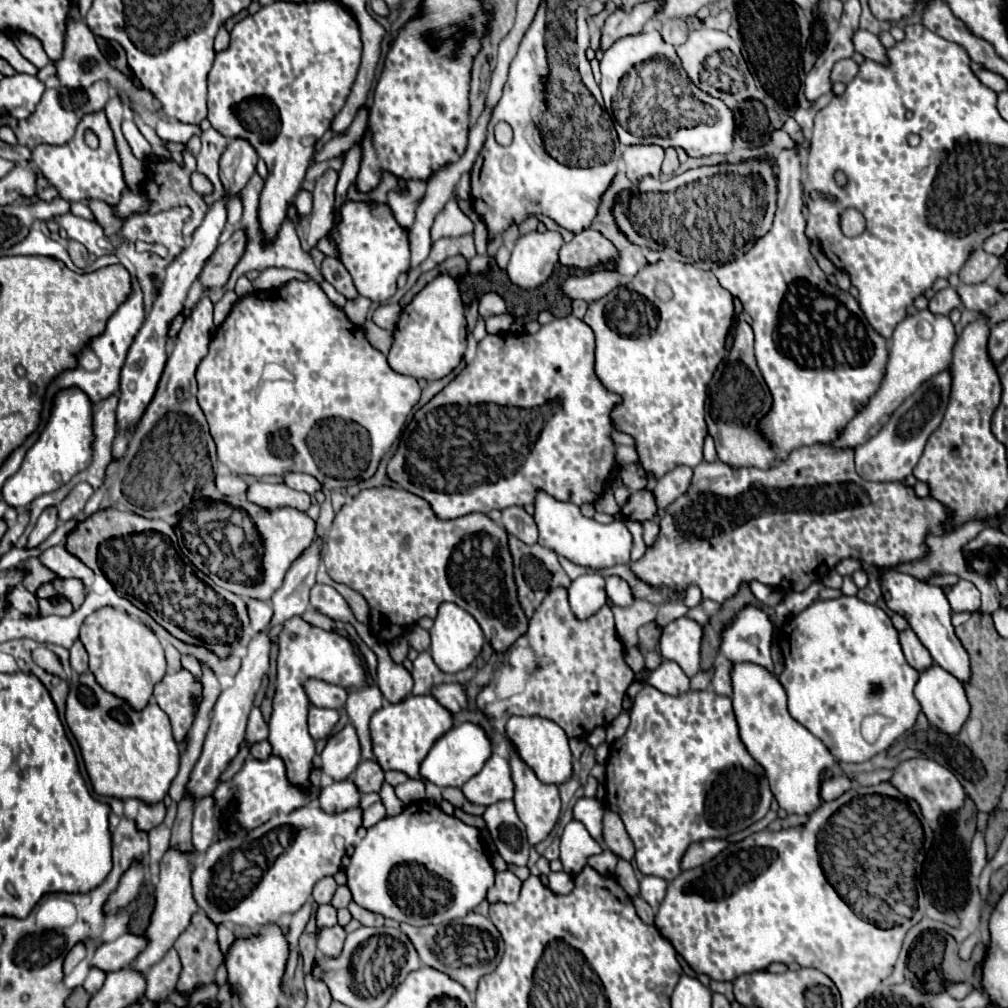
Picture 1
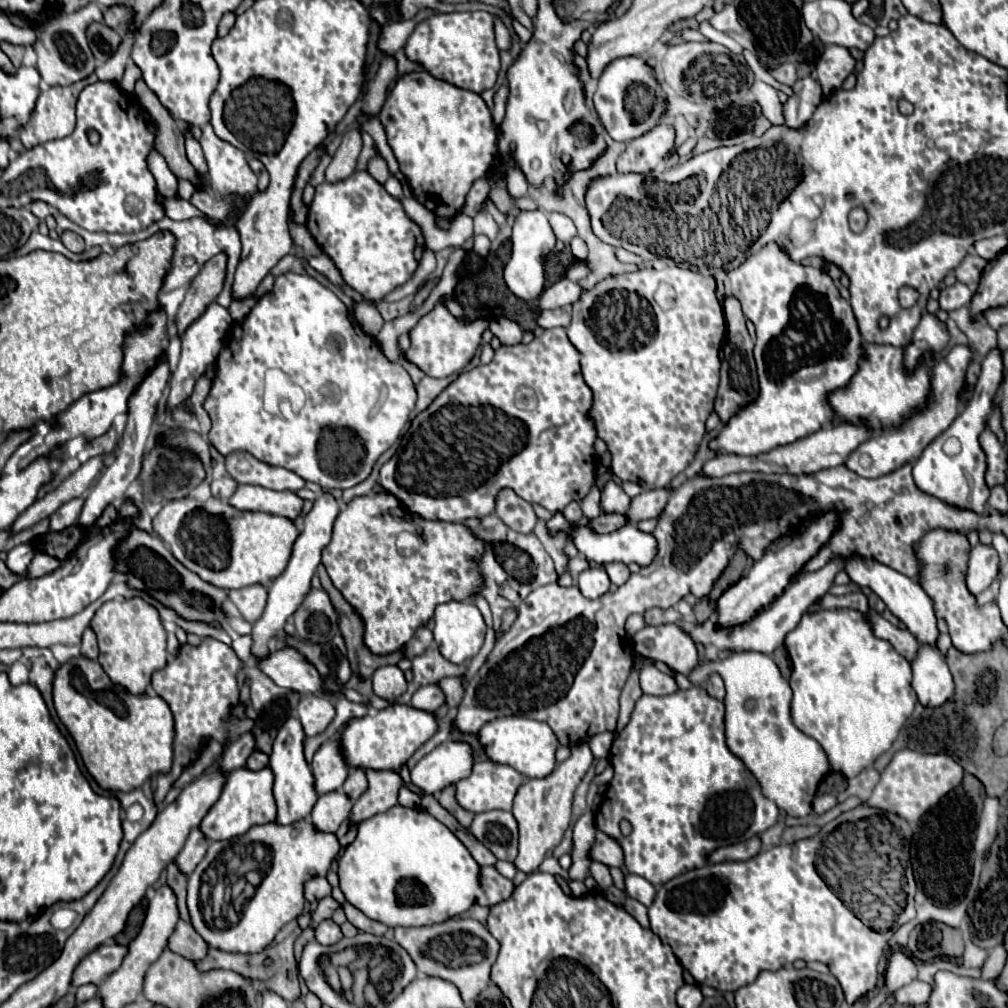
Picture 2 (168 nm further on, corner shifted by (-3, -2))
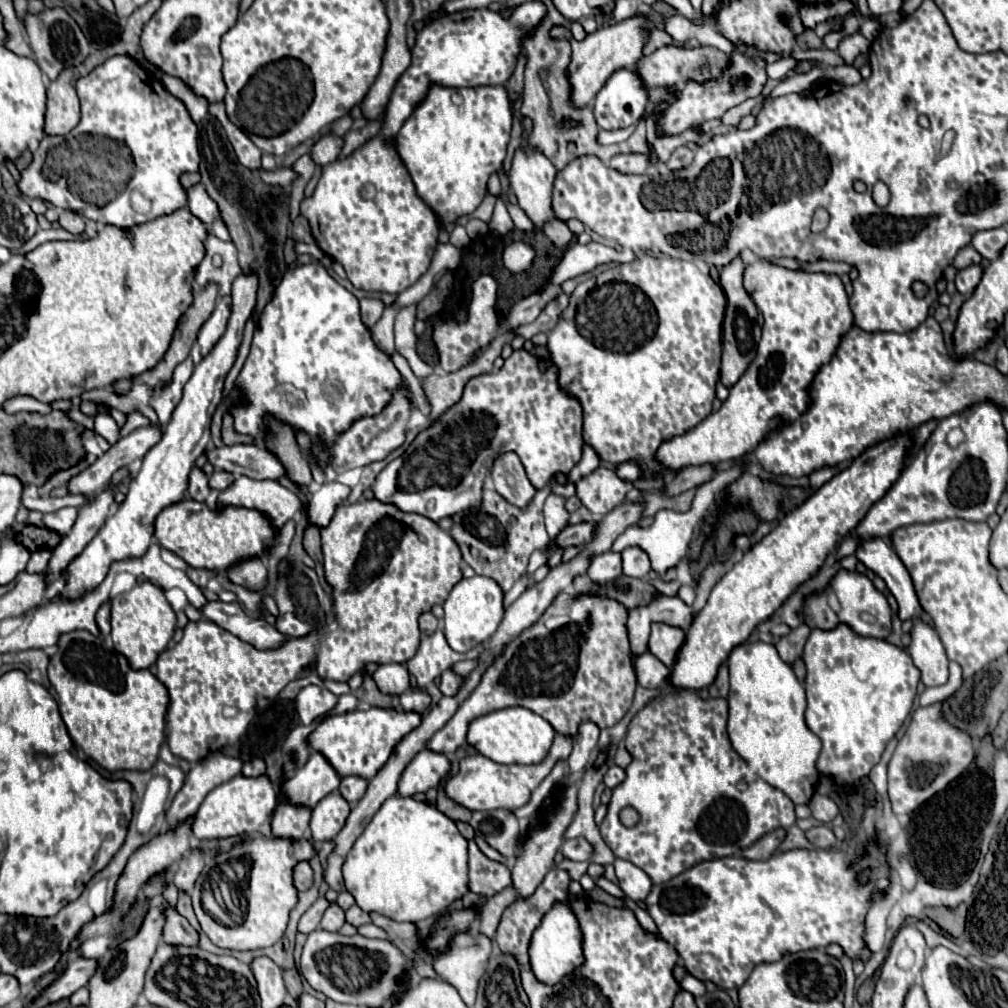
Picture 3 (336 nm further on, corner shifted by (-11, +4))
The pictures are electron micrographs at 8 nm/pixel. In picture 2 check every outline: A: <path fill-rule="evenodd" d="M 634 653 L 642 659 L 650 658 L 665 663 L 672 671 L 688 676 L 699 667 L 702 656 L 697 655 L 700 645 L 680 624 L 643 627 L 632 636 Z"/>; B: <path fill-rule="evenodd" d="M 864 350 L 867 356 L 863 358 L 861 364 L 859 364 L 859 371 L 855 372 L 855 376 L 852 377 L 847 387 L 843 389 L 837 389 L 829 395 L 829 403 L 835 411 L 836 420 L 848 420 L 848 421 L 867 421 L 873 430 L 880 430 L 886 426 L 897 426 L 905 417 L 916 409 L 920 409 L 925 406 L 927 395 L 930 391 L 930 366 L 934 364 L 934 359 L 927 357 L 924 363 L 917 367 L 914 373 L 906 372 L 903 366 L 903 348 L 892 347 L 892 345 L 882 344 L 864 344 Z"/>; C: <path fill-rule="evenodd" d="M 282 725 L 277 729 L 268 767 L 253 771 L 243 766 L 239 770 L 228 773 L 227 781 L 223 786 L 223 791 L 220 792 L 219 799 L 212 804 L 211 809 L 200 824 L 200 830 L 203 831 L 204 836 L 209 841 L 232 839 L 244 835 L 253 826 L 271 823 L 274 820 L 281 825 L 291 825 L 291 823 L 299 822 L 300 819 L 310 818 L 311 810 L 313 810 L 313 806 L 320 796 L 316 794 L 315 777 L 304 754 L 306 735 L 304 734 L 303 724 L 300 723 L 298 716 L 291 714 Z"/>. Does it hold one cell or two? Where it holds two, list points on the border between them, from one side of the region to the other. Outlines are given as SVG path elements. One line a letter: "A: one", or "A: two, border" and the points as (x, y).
A: one
B: one
C: two, border (269, 766), (273, 775), (271, 793), (275, 801), (276, 819)

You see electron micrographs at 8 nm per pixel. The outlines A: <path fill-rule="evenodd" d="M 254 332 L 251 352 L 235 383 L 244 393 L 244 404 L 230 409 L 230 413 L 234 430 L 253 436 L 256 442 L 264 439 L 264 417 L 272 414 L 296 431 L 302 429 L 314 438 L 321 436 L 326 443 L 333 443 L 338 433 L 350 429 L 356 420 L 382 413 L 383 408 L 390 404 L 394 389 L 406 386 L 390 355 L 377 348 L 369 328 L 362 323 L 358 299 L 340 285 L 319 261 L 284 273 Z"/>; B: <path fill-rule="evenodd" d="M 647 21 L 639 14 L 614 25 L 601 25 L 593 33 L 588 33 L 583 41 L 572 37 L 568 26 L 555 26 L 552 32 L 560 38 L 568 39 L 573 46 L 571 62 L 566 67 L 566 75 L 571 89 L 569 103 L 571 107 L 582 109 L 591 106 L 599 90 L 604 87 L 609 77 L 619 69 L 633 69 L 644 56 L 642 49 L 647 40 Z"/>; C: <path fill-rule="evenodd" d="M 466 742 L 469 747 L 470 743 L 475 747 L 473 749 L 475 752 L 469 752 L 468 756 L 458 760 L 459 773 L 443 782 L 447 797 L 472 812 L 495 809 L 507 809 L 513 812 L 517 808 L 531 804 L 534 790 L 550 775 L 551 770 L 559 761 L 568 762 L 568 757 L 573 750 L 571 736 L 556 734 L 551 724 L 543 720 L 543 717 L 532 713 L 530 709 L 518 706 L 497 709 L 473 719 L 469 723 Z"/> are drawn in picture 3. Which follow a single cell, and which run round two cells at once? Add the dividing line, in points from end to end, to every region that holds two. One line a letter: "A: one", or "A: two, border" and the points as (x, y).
A: one
B: one
C: two, border (556, 734), (546, 755), (537, 762), (528, 764), (499, 763), (483, 754), (474, 752)

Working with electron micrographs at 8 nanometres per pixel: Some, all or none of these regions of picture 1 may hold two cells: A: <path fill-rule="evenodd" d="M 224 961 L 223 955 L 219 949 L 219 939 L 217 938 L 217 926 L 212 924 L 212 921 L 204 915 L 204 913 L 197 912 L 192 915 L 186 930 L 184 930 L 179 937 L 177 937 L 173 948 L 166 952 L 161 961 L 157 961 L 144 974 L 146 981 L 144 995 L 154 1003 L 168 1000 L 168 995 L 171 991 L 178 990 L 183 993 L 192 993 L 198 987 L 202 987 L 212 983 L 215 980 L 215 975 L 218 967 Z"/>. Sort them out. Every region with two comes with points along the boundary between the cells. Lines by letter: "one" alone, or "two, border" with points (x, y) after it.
A: two, border (172, 948), (177, 953), (181, 965), (181, 971), (175, 984), (176, 988)

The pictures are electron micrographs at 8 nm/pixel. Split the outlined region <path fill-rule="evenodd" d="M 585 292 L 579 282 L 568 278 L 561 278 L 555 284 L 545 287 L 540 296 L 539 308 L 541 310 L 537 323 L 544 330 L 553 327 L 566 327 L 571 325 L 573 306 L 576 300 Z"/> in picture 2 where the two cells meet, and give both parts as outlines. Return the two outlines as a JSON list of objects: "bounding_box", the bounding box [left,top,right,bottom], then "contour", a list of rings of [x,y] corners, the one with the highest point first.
[{"bounding_box":[538,278,585,311],"contour":[[[561,278],[555,284],[544,288],[538,300],[539,308],[542,311],[572,305],[583,295],[583,292],[585,292],[585,287],[581,287],[579,282]]]},{"bounding_box":[537,305,572,330],"contour":[[[572,305],[558,307],[558,309],[542,310],[537,318],[537,323],[544,330],[552,329],[553,327],[568,328],[571,325],[572,316]]]}]

